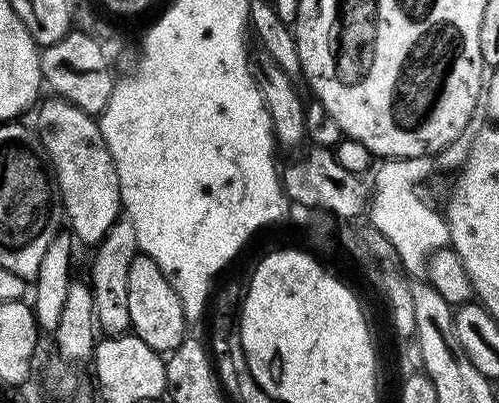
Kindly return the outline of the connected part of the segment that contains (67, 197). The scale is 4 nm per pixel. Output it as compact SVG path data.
M62 97L48 98L39 105L38 128L60 182L63 209L75 239L96 246L122 214L122 194L115 160L95 117Z

